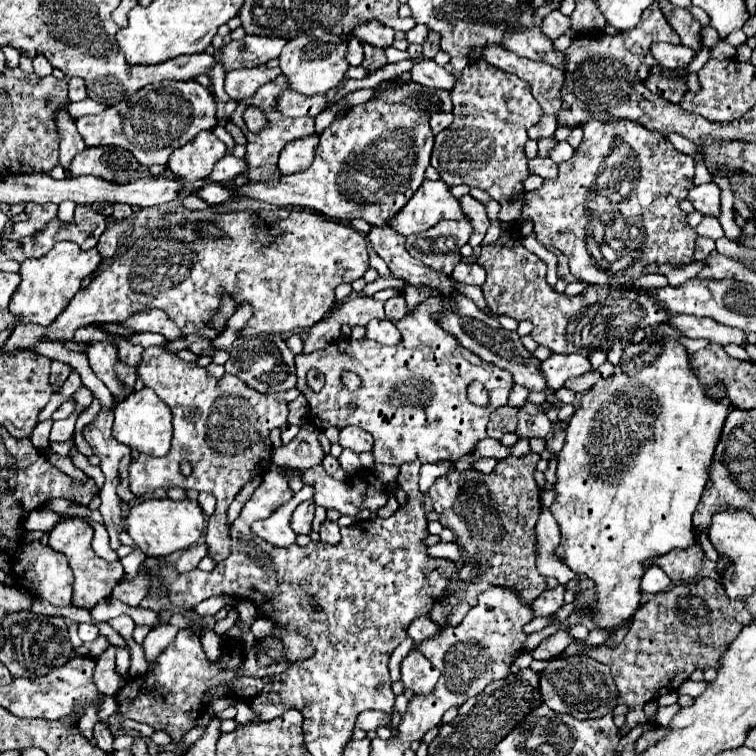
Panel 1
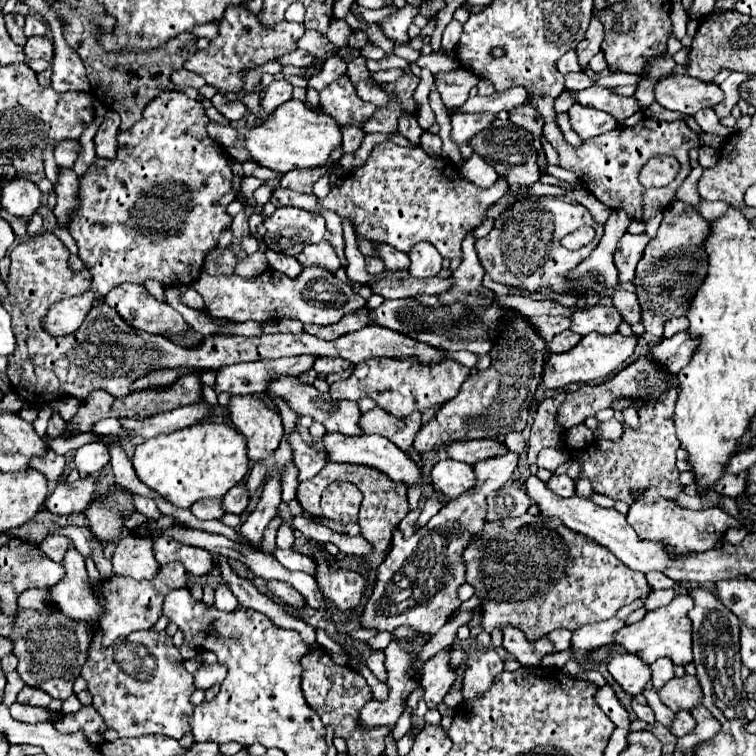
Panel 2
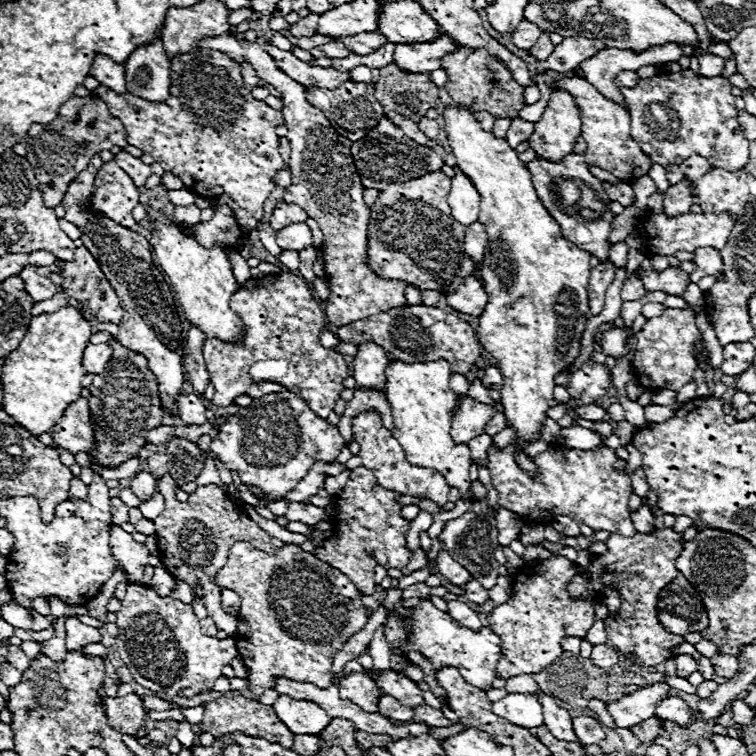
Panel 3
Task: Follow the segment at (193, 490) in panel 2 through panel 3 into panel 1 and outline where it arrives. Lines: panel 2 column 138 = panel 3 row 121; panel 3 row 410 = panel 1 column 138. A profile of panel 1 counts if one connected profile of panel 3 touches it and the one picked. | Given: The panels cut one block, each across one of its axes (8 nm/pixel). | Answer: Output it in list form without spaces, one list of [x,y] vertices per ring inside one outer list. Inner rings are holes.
[[[146,500],[136,504],[128,516],[128,534],[144,550],[146,556],[168,556],[178,550],[188,550],[196,544],[204,530],[204,514],[196,500]]]

